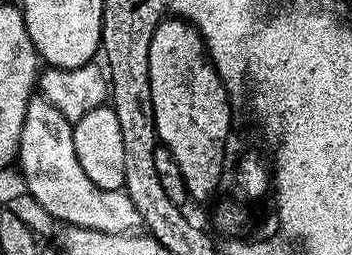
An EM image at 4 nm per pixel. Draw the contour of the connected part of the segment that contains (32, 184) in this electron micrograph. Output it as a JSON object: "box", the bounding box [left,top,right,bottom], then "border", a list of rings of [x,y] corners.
{"box":[18,97,144,235],"border":[[[34,97],[28,103],[26,109],[26,121],[22,125],[22,141],[20,142],[20,154],[18,156],[18,168],[24,174],[24,183],[27,194],[32,196],[46,213],[52,215],[53,220],[72,227],[84,229],[98,229],[98,233],[118,233],[130,235],[139,232],[144,227],[144,218],[134,209],[134,201],[122,189],[111,191],[110,189],[98,189],[90,177],[86,177],[82,165],[78,165],[78,157],[74,153],[74,133],[72,123],[62,115],[43,97]]]}

